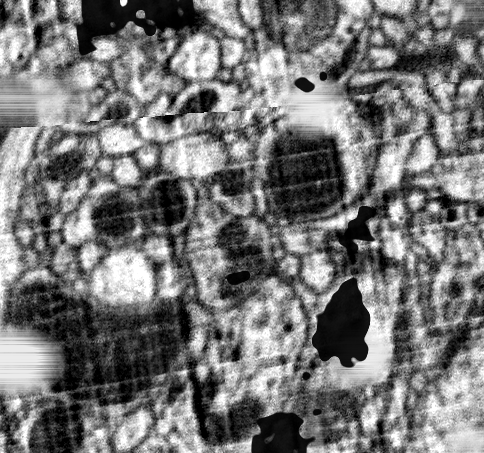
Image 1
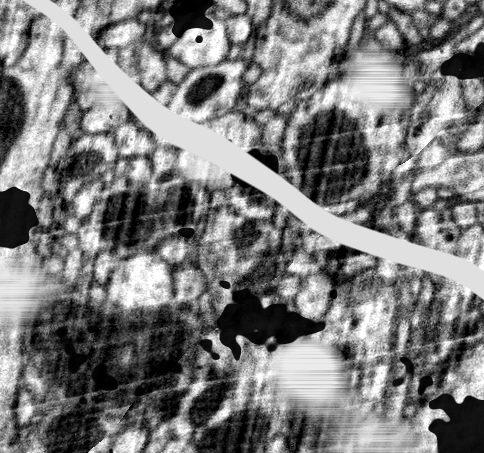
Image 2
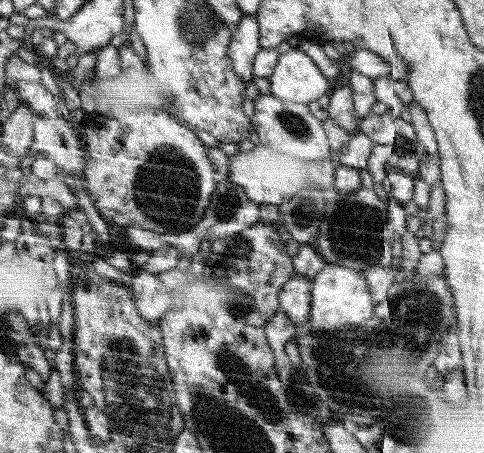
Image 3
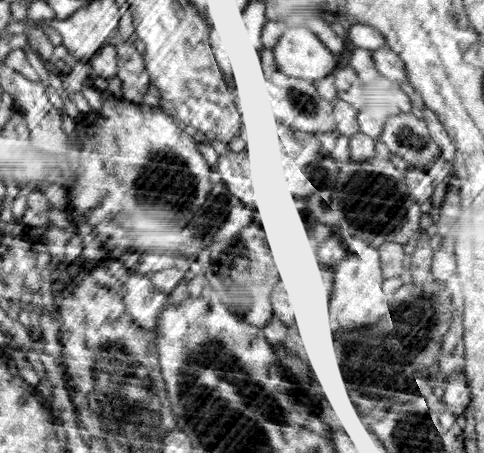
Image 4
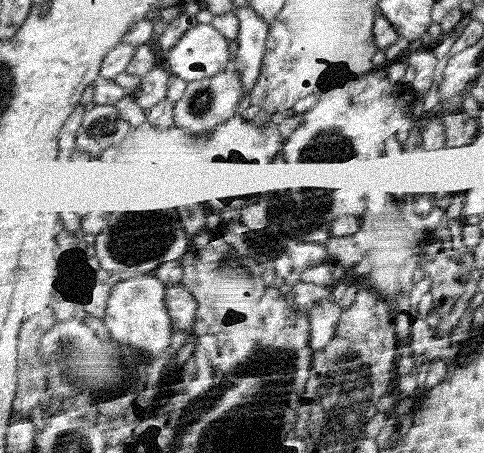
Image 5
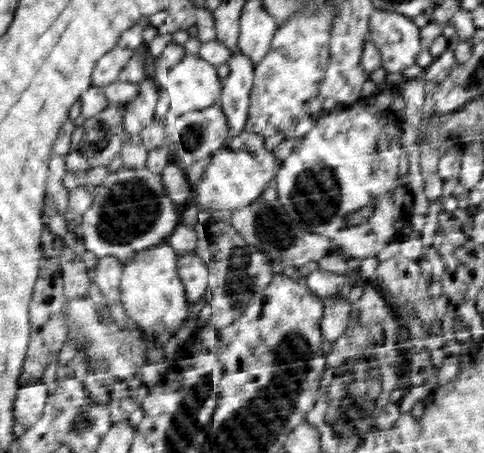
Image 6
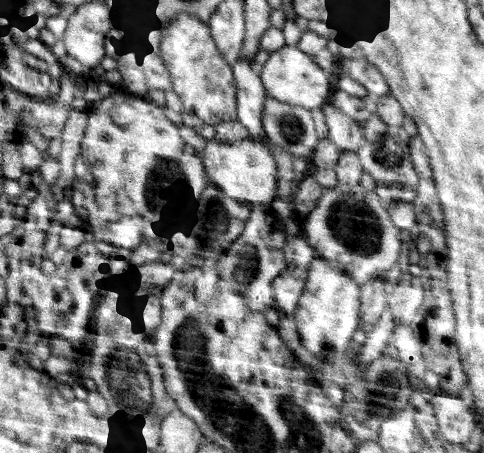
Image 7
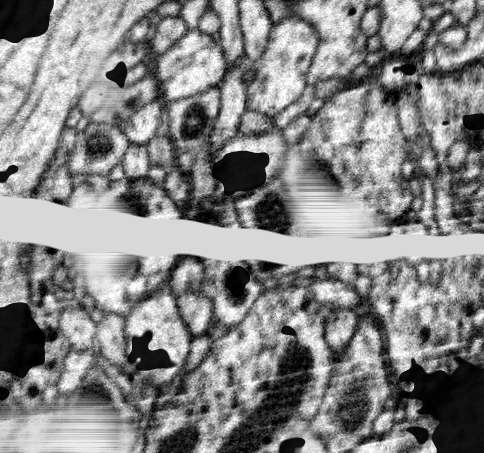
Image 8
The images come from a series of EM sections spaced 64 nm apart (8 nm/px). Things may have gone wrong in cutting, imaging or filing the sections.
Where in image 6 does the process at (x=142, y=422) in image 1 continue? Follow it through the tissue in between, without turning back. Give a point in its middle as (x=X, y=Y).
(x=117, y=440)

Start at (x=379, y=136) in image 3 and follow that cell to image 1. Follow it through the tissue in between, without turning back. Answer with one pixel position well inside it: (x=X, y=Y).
(x=119, y=110)

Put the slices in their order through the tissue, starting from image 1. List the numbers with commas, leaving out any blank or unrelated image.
1, 2, 3, 4, 5, 6, 7, 8

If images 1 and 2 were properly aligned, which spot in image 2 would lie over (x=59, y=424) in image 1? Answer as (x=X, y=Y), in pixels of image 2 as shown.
(x=71, y=430)

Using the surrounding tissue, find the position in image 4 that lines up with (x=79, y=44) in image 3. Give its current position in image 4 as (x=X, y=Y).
(x=76, y=43)

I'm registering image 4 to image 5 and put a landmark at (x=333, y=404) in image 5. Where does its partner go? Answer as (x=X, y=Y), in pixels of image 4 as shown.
(x=132, y=395)

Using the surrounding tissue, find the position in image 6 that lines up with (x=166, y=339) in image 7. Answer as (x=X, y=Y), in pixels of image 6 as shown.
(x=317, y=351)

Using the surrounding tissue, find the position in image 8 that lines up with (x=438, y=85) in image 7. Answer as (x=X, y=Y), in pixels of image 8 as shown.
(x=46, y=75)

